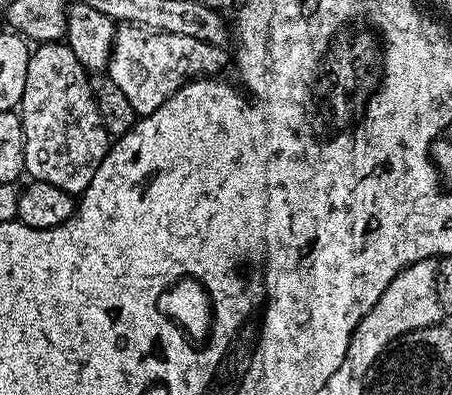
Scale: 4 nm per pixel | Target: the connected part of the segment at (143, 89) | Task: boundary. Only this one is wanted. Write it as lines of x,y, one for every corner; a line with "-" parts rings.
121,24
117,26
113,51
109,57
107,73
115,85
127,96
131,108
135,108
138,116
155,112
155,108
162,106
169,97
179,88
183,88
195,78
217,76
225,65
230,65
231,54
225,46
216,46
207,40
195,40
195,36
177,36
175,32
158,32
146,26

